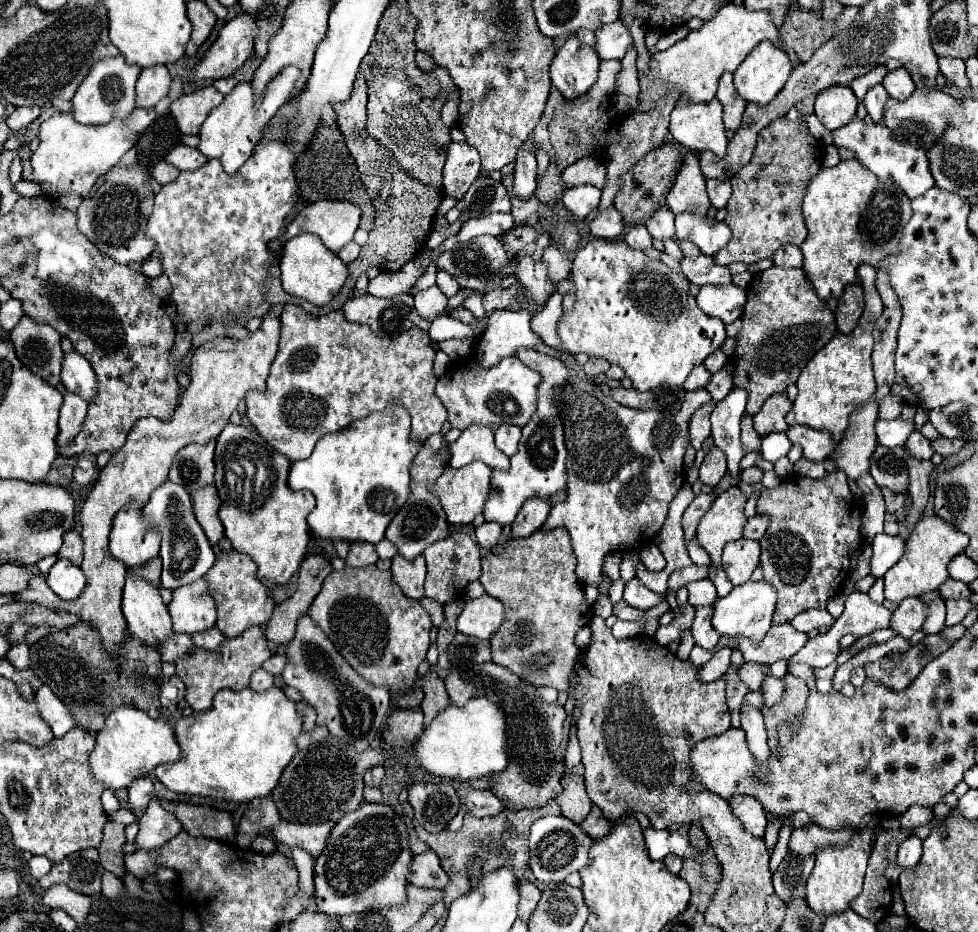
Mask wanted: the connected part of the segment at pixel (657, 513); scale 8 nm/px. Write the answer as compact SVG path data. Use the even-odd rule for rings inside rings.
M573 380L573 382L567 382L563 392L559 394L559 412L563 416L563 424L565 424L565 444L567 444L567 450L569 450L569 456L567 456L567 474L569 474L569 482L567 482L567 500L565 502L559 502L551 508L549 512L549 518L545 522L545 528L551 530L555 526L563 526L569 530L571 534L571 546L575 546L575 558L577 558L577 577L586 584L595 585L599 588L603 581L602 564L603 556L609 554L609 552L615 552L615 550L635 550L635 548L641 548L641 546L647 546L649 540L653 540L653 536L661 530L665 518L667 518L667 512L669 512L669 504L671 500L675 498L675 494L679 492L679 488L683 486L685 482L685 470L683 470L683 454L685 454L685 448L687 448L687 440L689 440L689 418L693 416L693 412L703 406L707 402L707 390L691 390L687 392L687 400L683 402L681 410L677 414L661 414L657 410L635 410L635 408L627 408L627 406L621 406L617 404L615 400L611 400L609 396L605 396L601 392L601 388L597 384L591 384L587 380Z

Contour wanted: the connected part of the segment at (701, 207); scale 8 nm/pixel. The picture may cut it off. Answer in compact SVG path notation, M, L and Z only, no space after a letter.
M689 152L683 160L675 184L667 194L667 206L671 212L693 212L701 218L707 216L711 202L705 192L705 178L701 174L699 160L693 152Z

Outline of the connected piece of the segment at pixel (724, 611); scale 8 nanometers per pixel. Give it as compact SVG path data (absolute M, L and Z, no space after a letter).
M749 580L741 586L733 586L733 590L727 596L717 598L717 602L715 602L715 612L711 618L713 628L725 636L743 636L743 638L751 638L755 642L761 642L763 636L767 634L767 630L771 628L775 600L777 600L777 592L765 580L761 580L761 582Z

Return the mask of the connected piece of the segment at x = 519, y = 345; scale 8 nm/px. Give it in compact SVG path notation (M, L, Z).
M497 310L489 316L489 326L481 338L483 366L493 366L501 358L515 356L523 348L537 348L541 338L531 330L535 310Z

